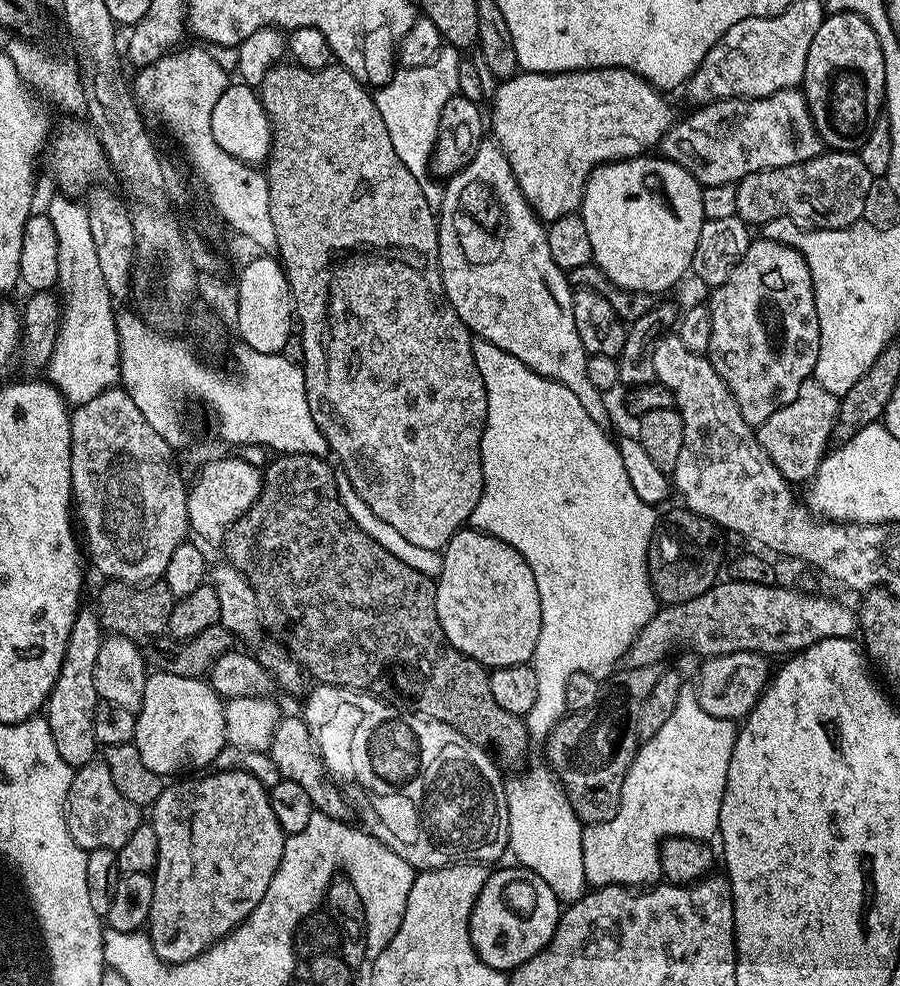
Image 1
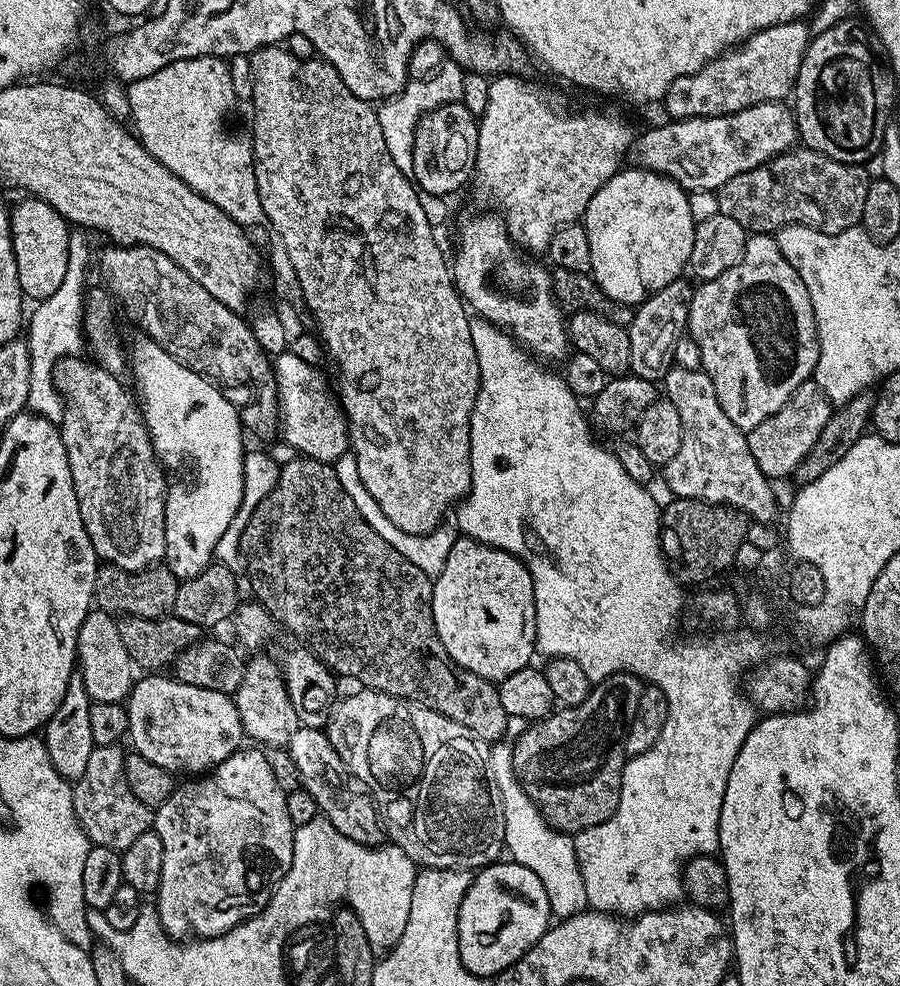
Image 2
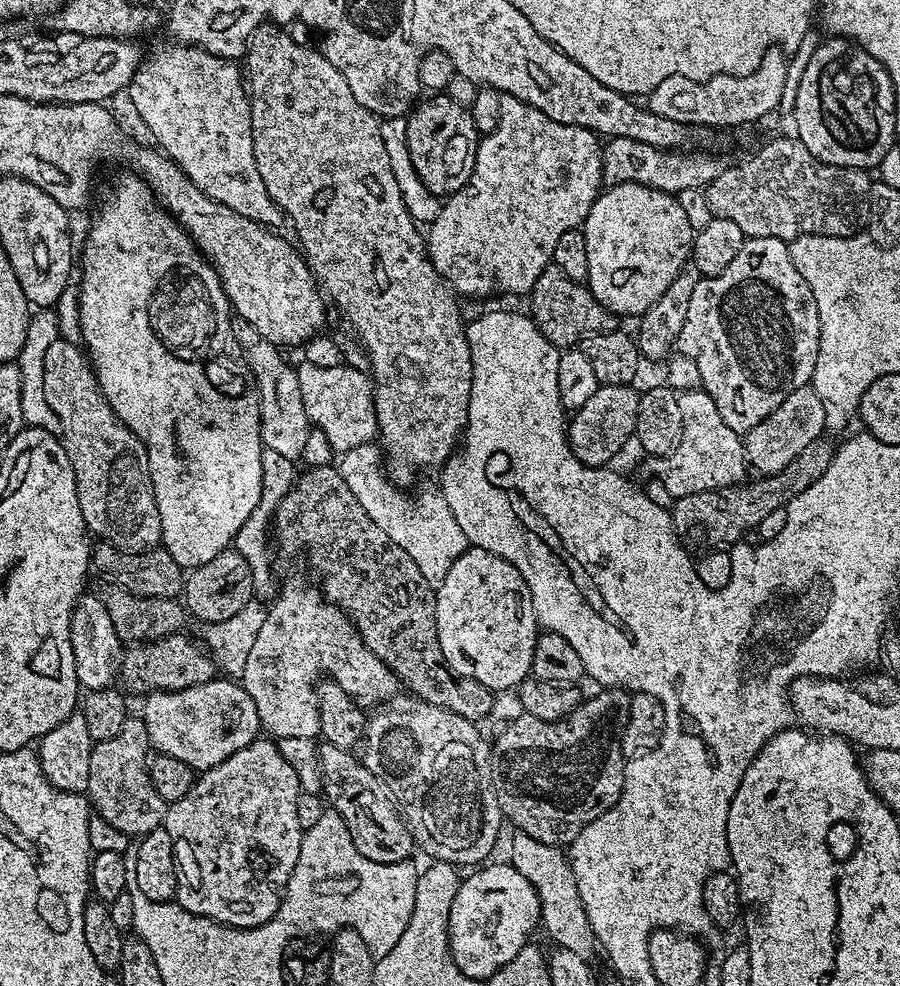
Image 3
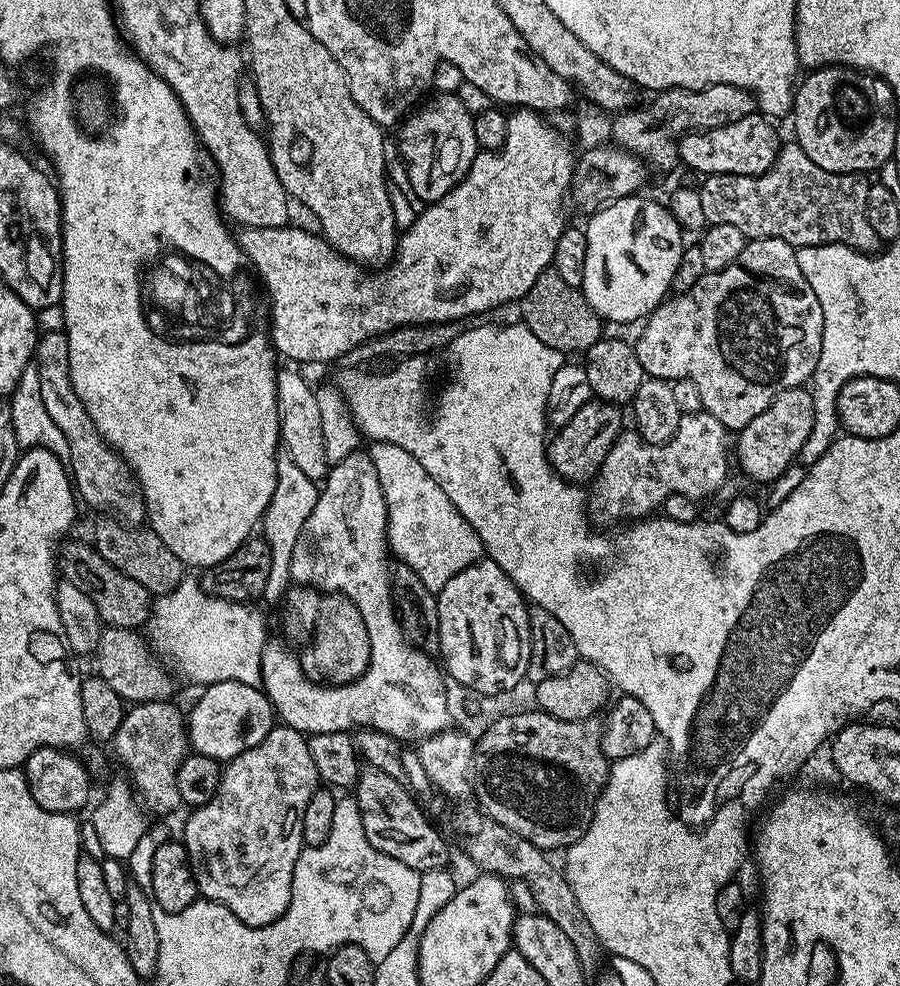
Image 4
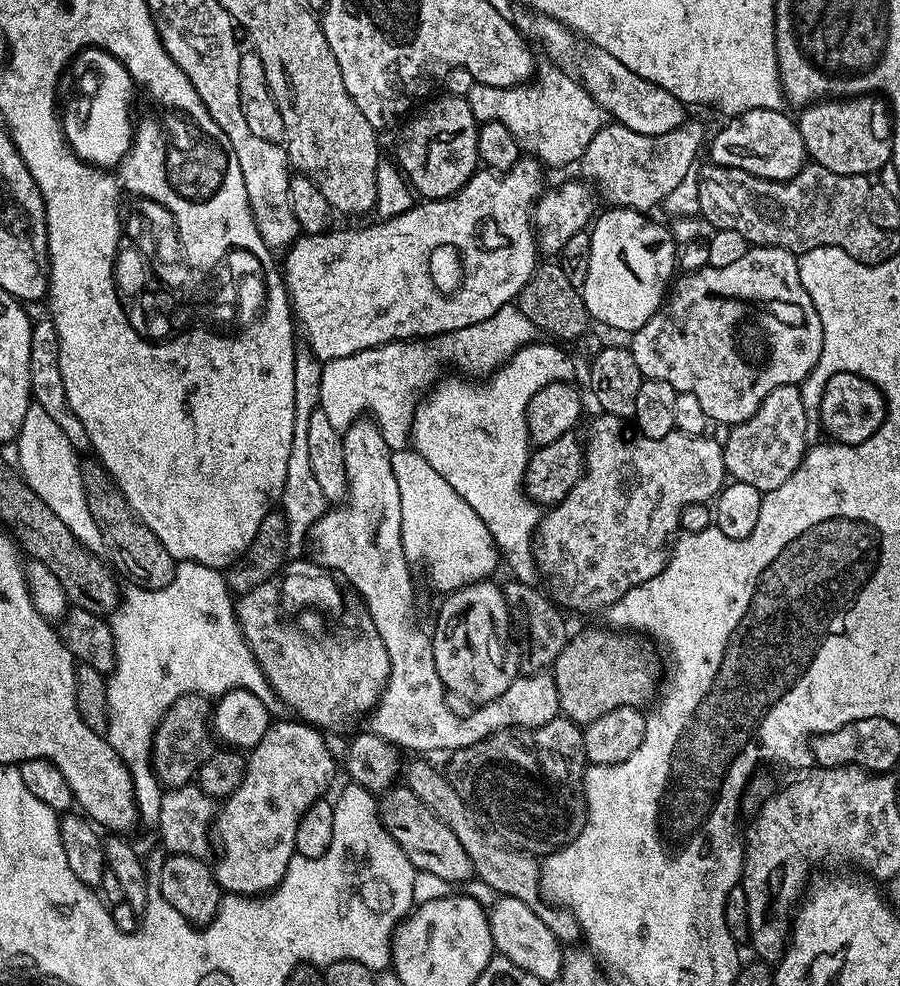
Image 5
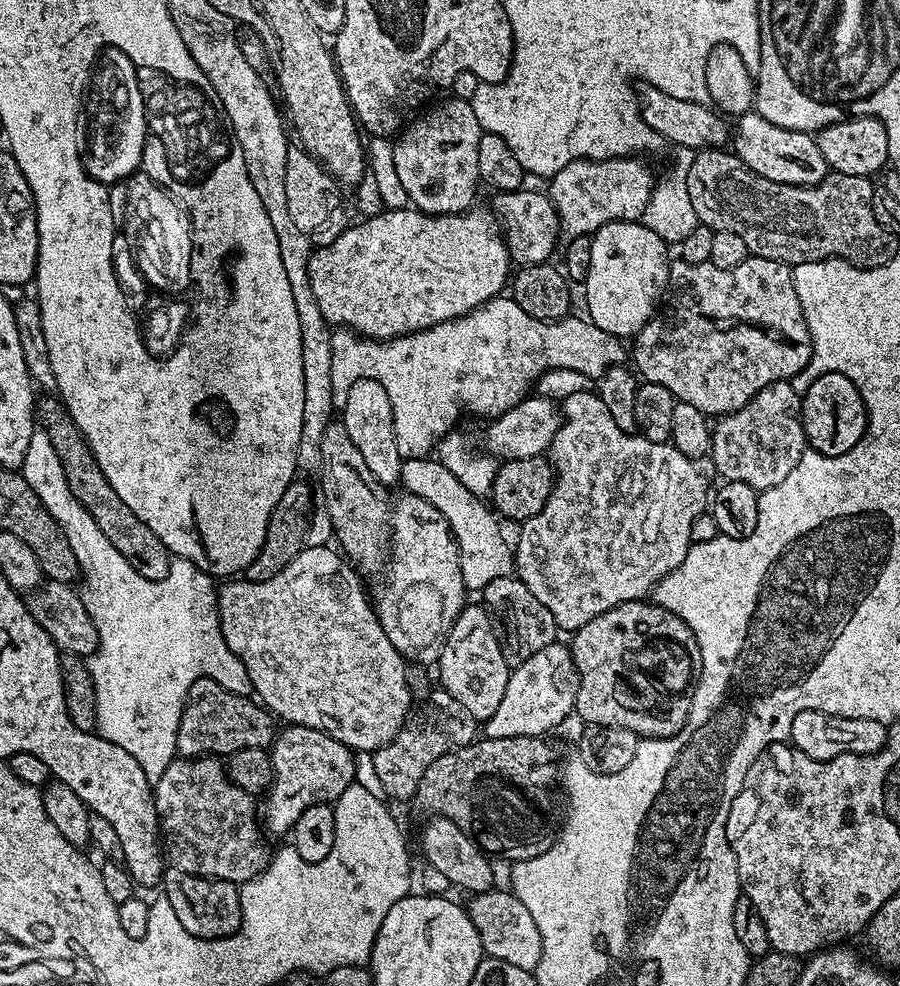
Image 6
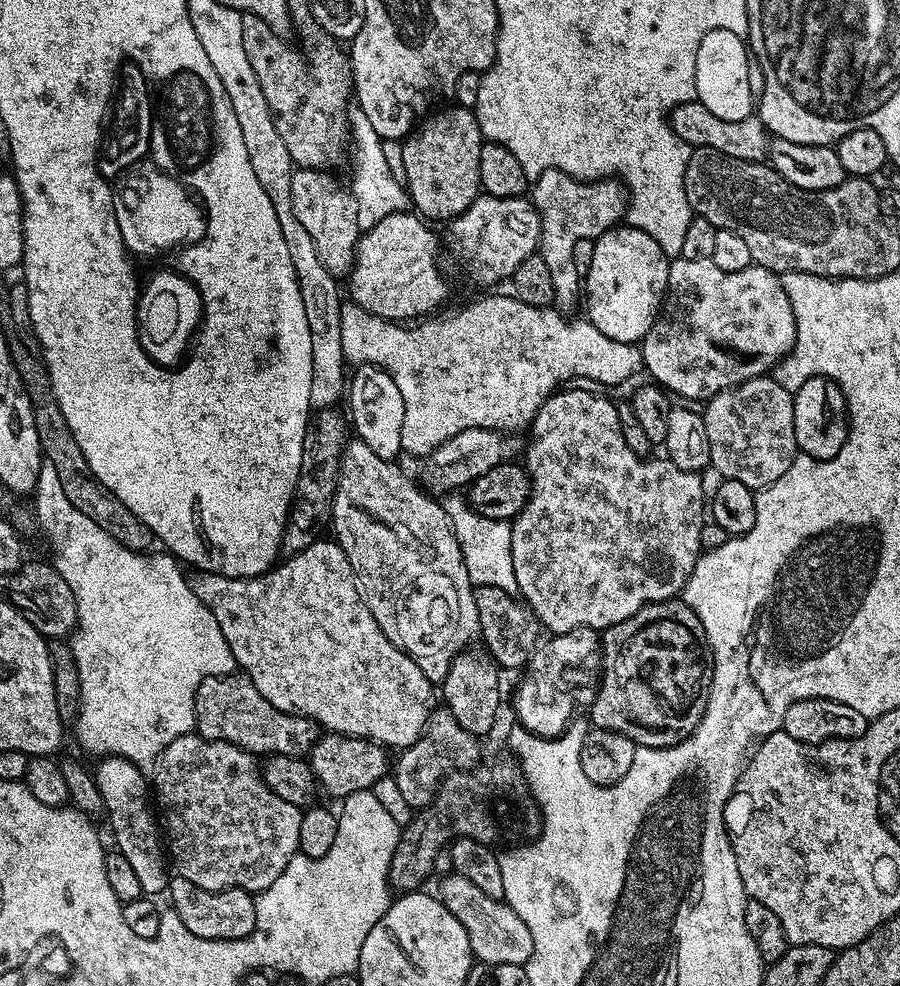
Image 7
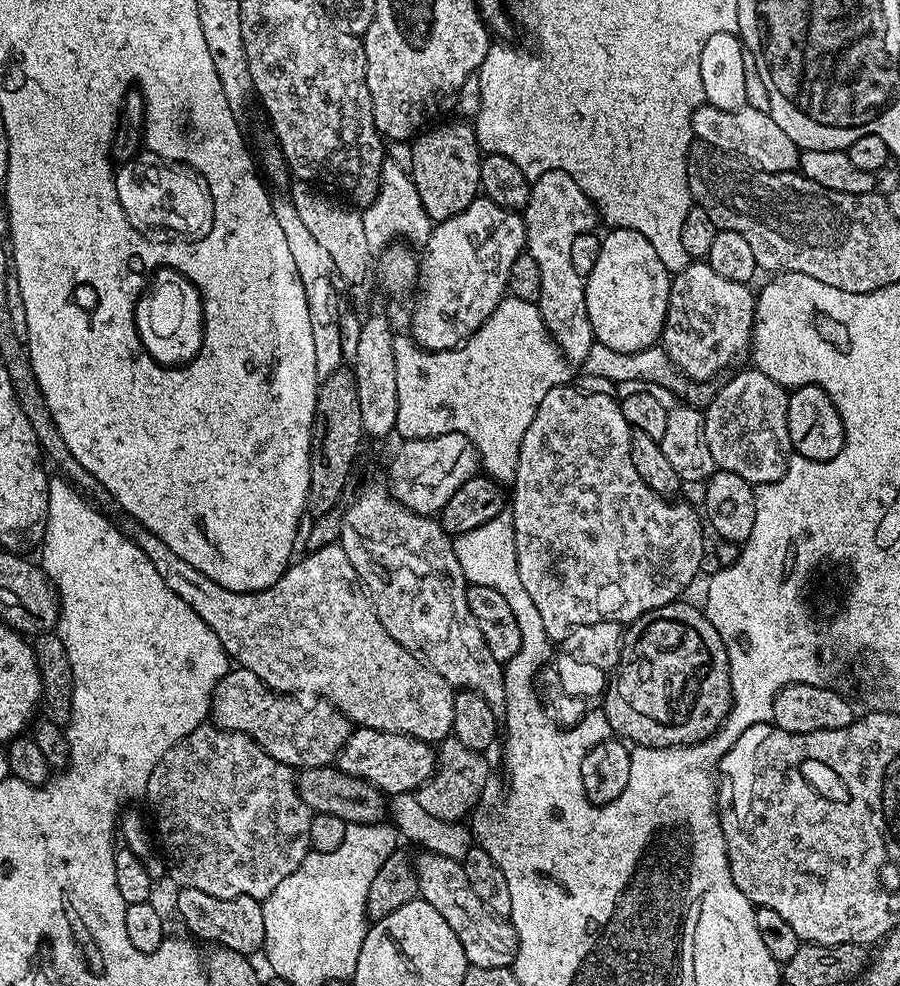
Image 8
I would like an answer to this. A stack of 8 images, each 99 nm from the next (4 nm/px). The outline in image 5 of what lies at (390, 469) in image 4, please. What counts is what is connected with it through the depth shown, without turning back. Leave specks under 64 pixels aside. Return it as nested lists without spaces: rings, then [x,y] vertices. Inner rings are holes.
[[[415,450],[393,451],[392,465],[394,479],[398,482],[398,498],[402,502],[402,550],[406,554],[409,565],[424,563],[428,571],[428,580],[440,591],[440,594],[451,594],[457,588],[464,588],[468,584],[476,584],[480,580],[487,580],[493,574],[496,563],[501,563],[502,557],[496,550],[496,543],[486,530],[486,522],[474,514],[474,509],[434,466],[426,462]]]

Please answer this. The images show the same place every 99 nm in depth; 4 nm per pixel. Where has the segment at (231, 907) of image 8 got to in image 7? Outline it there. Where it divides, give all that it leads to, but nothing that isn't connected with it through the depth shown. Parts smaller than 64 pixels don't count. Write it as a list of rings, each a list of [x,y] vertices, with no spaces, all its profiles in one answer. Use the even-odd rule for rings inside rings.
[[[173,875],[169,879],[166,896],[172,899],[171,911],[182,918],[182,926],[186,926],[190,934],[198,934],[198,938],[238,940],[246,938],[254,930],[254,896],[241,888],[227,888],[221,892],[202,890],[202,886],[194,886],[194,882],[186,882],[186,878]]]

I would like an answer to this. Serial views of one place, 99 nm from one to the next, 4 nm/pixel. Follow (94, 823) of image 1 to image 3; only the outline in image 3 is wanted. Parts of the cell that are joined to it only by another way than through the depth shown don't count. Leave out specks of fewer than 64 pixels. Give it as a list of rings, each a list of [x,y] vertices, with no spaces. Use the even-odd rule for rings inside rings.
[[[140,718],[122,722],[122,730],[118,730],[114,738],[106,738],[92,745],[90,782],[86,795],[91,807],[100,811],[101,818],[124,836],[141,838],[162,824],[162,801],[148,773],[149,759],[147,728]]]

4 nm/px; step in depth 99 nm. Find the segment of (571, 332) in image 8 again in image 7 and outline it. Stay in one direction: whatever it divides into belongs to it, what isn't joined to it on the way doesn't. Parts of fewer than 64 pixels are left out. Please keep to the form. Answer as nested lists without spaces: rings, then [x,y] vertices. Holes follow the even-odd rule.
[[[546,168],[535,177],[530,188],[530,199],[540,215],[540,247],[538,255],[546,262],[554,282],[554,304],[568,310],[582,300],[582,277],[574,266],[574,246],[578,240],[595,240],[625,219],[630,208],[626,188],[616,178],[593,178],[589,181],[569,176],[558,168]]]

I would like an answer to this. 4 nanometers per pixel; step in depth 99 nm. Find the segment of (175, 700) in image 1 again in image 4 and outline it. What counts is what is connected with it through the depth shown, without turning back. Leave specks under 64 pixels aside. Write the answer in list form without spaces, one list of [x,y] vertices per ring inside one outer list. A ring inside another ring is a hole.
[[[227,680],[209,684],[201,692],[202,696],[186,718],[189,745],[199,756],[227,762],[262,742],[269,730],[276,726],[272,704],[258,686]]]

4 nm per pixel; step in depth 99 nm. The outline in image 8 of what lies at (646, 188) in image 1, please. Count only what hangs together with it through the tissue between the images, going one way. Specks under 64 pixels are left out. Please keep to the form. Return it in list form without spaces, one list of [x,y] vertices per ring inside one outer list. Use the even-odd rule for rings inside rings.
[[[613,228],[605,233],[600,241],[598,263],[594,265],[594,270],[590,270],[584,286],[592,335],[595,343],[610,346],[610,350],[641,352],[653,347],[664,335],[672,276],[666,266],[662,266],[662,258],[658,258],[654,246],[650,246],[650,242],[646,242],[646,238],[638,234],[638,230]]]

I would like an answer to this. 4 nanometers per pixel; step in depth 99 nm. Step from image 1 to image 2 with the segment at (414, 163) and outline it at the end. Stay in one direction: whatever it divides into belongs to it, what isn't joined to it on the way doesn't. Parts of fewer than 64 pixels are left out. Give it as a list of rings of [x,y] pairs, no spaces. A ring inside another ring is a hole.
[[[449,58],[438,71],[430,74],[430,78],[409,80],[397,96],[390,97],[376,108],[378,122],[382,126],[382,138],[386,138],[386,150],[390,150],[390,158],[394,158],[394,166],[398,166],[402,174],[409,177],[412,175],[412,151],[418,122],[438,106],[459,102],[462,98],[465,75],[466,69],[457,60]]]

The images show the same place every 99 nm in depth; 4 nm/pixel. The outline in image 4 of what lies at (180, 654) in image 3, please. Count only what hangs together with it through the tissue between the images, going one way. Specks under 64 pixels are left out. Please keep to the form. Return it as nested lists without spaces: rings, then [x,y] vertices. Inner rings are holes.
[[[105,627],[100,633],[94,653],[95,671],[113,688],[114,694],[121,696],[129,705],[155,700],[171,701],[176,692],[177,677],[170,671],[169,665],[162,662],[161,657],[153,651],[149,641],[142,636],[140,640],[140,636],[139,631],[131,628]]]

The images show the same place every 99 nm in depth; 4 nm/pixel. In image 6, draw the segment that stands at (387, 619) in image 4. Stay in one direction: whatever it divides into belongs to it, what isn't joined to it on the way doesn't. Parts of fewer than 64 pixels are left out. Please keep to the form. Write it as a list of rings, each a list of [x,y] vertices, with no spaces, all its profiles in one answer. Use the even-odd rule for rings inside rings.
[[[359,380],[351,386],[342,411],[346,434],[350,434],[354,446],[362,450],[362,458],[366,458],[366,466],[370,466],[374,478],[382,484],[395,485],[400,479],[402,457],[399,454],[398,442],[395,441],[394,414],[386,390],[376,380]],[[561,641],[538,650],[533,657],[509,671],[501,705],[482,726],[486,738],[543,737],[575,711],[580,673],[573,661],[571,647]]]

